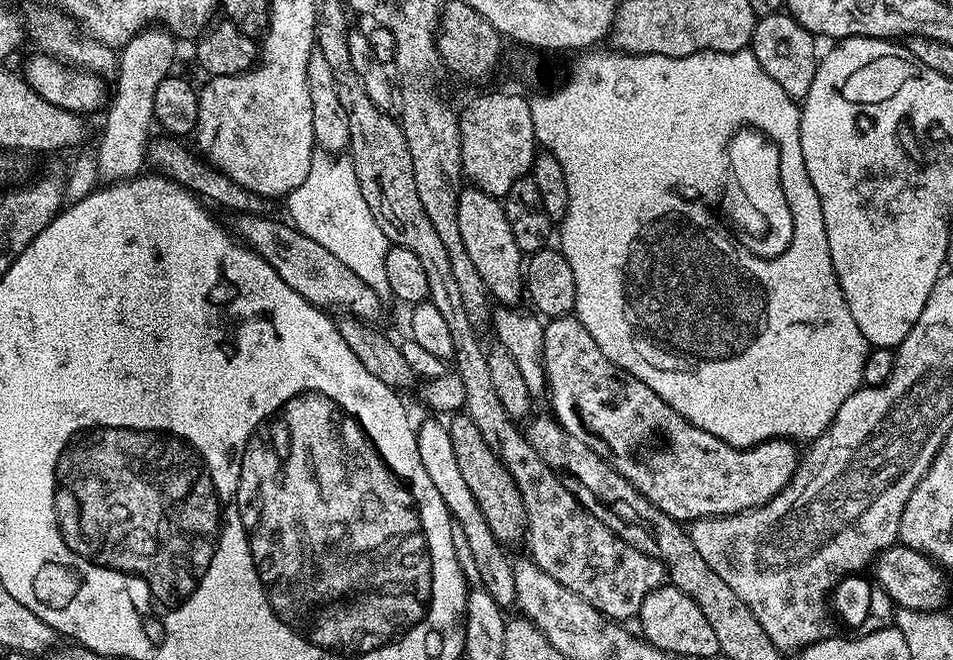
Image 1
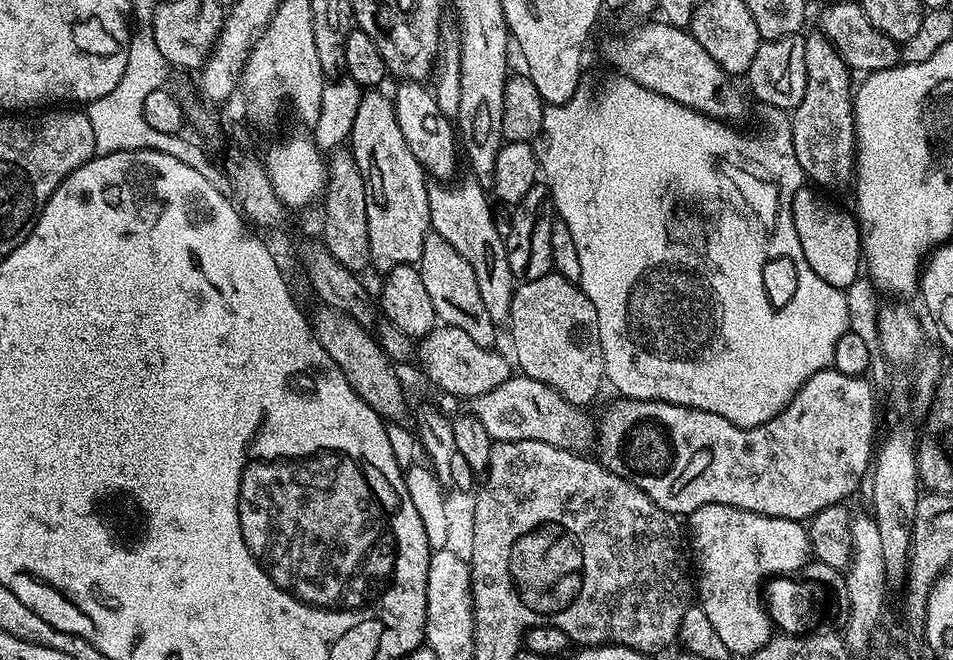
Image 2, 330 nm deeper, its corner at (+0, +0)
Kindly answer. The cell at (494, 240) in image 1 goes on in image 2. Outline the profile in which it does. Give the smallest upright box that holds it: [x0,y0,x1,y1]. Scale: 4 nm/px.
[390,80,458,182]

